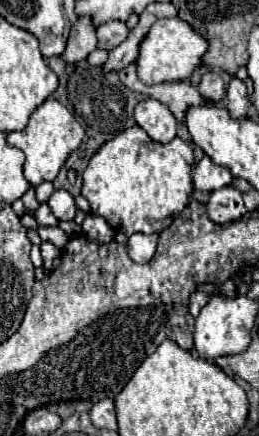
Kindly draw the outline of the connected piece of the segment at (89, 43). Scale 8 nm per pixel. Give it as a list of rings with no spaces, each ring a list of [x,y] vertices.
[[[80,17],[70,29],[70,39],[60,57],[66,63],[78,63],[86,59],[88,53],[92,53],[94,49],[96,49],[96,27],[88,17]]]

